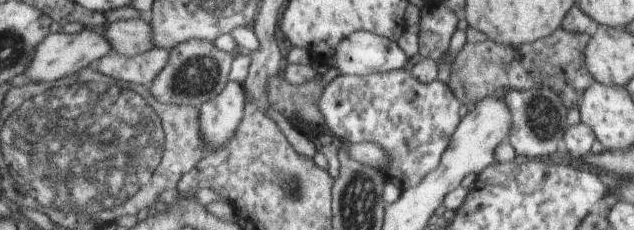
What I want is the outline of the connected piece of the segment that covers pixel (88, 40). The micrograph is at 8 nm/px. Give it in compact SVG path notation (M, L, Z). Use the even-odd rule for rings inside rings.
M87 28L76 34L64 33L55 29L38 48L37 56L29 67L27 76L32 82L53 82L73 76L84 68L97 66L102 59L115 51L115 45L106 33L98 33Z

